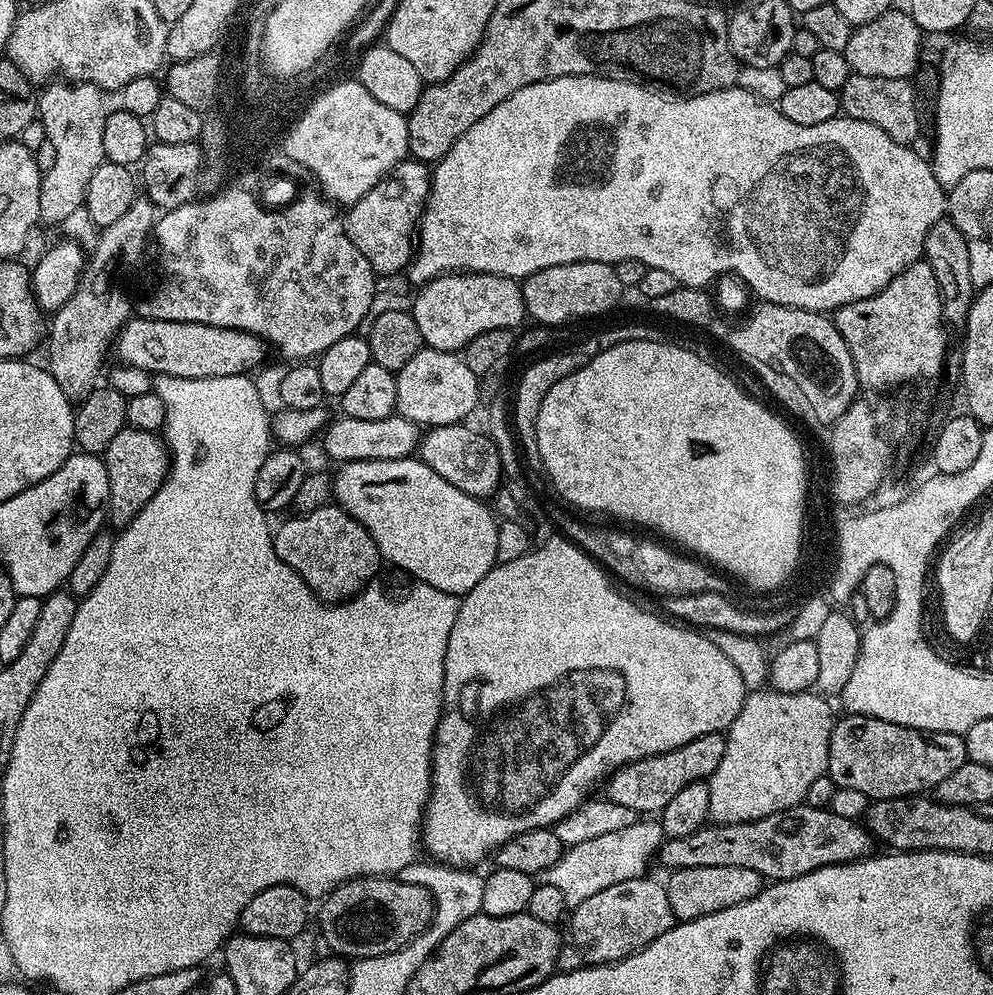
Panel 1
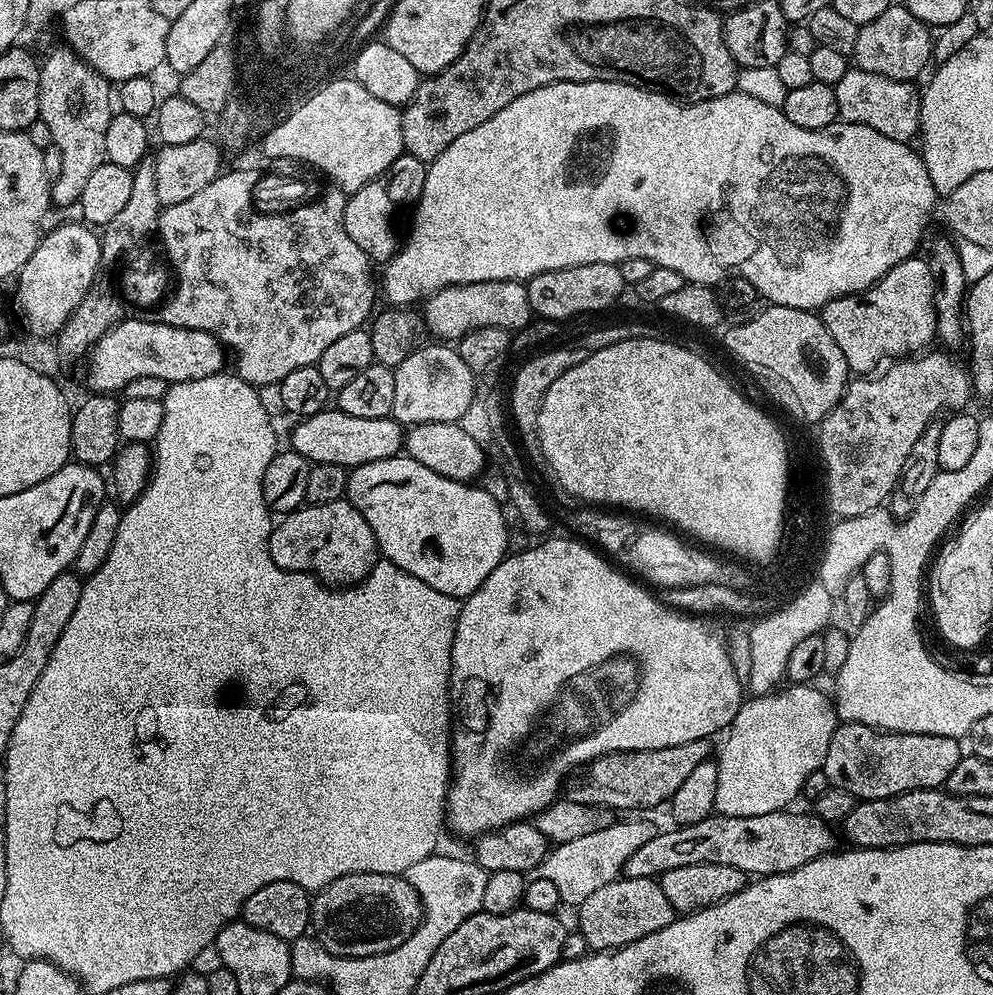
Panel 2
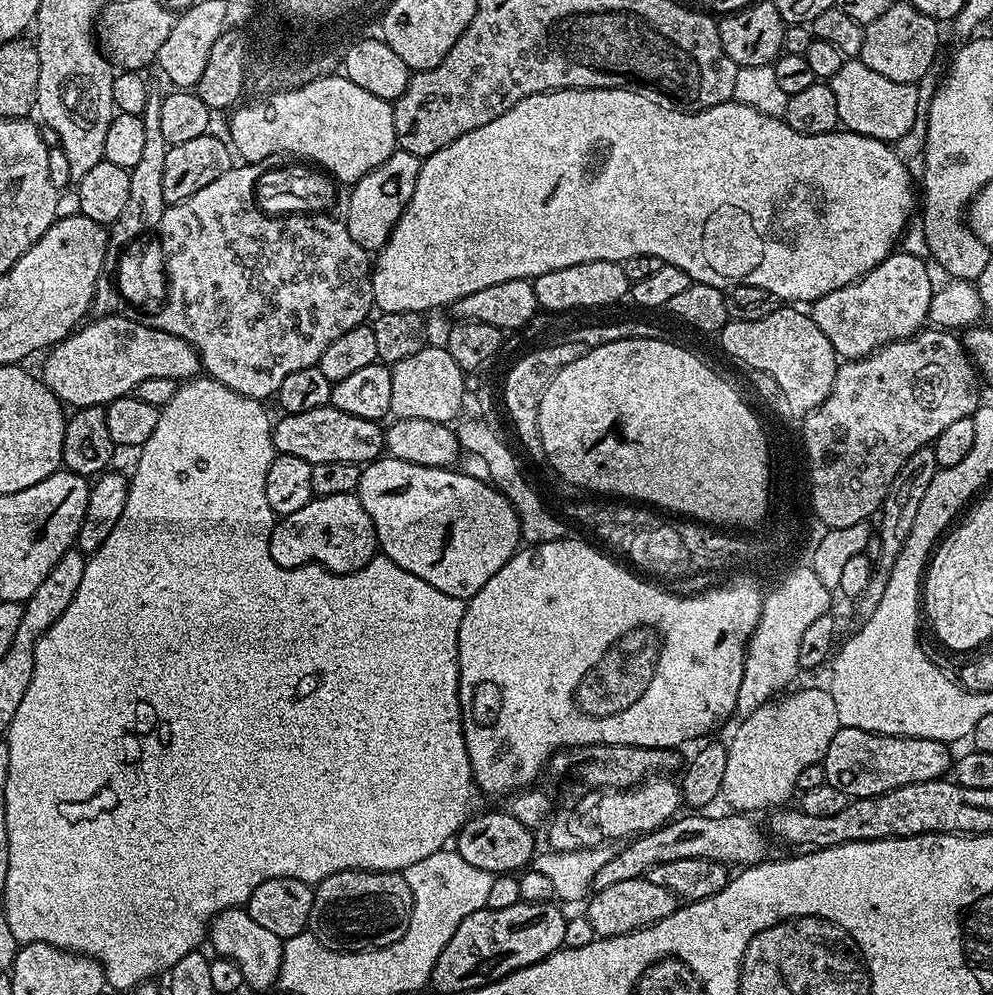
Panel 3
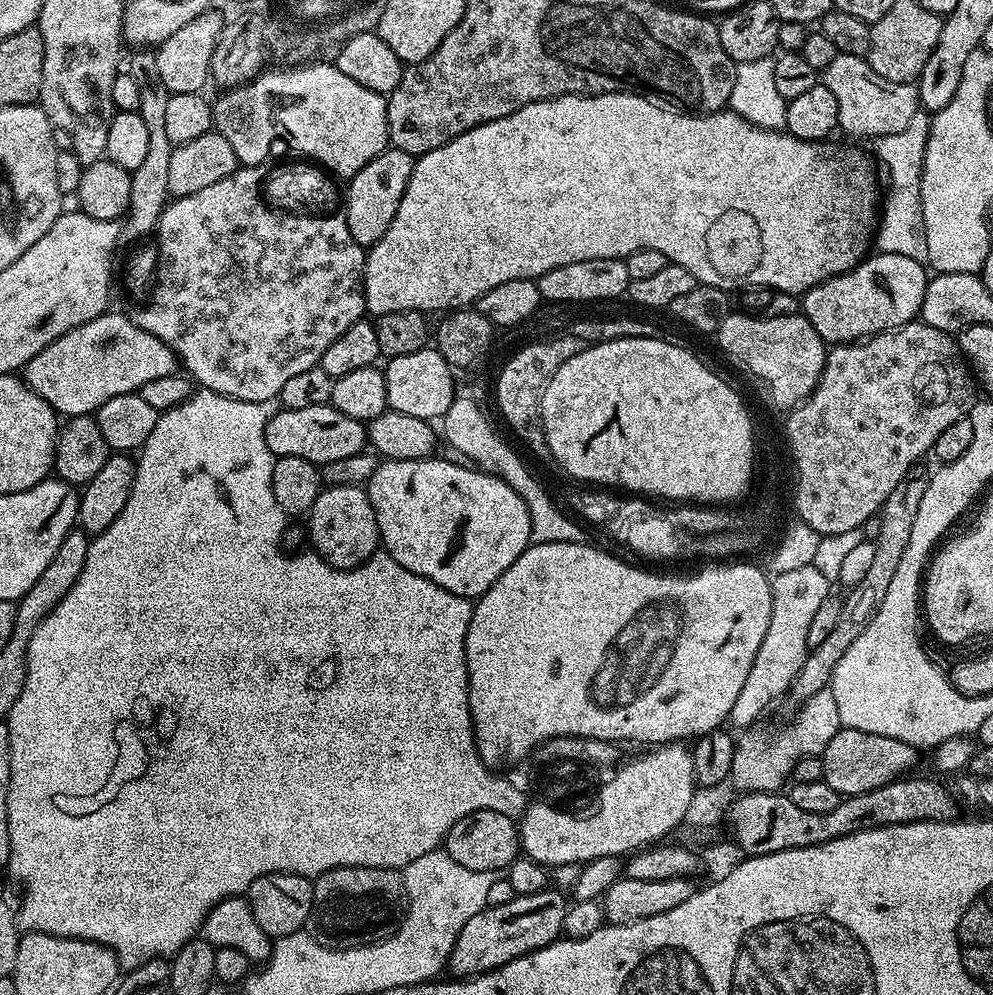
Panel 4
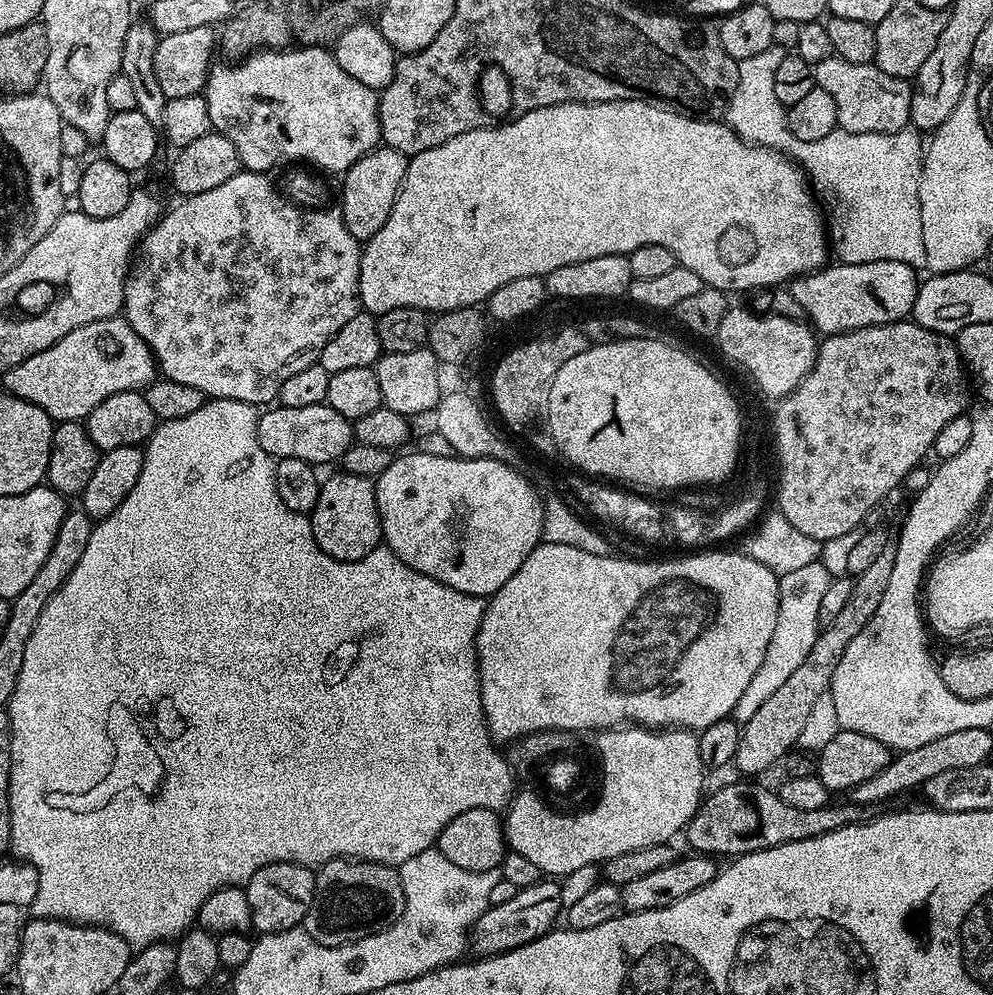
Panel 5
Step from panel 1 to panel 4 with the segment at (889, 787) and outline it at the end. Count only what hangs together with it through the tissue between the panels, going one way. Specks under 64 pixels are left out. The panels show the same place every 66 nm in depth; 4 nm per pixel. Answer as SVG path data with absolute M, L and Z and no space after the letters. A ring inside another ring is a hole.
M841 727L840 732L830 738L830 746L826 746L822 755L824 780L834 786L834 790L838 790L843 798L866 794L870 790L878 790L878 786L886 786L907 777L911 773L908 771L916 764L918 750L906 742L898 742L898 738L886 738L882 734L866 734L866 730Z

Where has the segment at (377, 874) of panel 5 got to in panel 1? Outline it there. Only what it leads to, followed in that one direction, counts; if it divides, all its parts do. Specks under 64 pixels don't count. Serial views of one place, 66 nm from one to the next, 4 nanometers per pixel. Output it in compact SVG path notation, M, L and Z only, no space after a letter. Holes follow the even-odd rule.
M360 876L340 884L319 901L320 932L331 951L341 958L370 958L390 954L406 946L415 936L421 936L432 923L432 895L420 884L402 882L392 876Z

